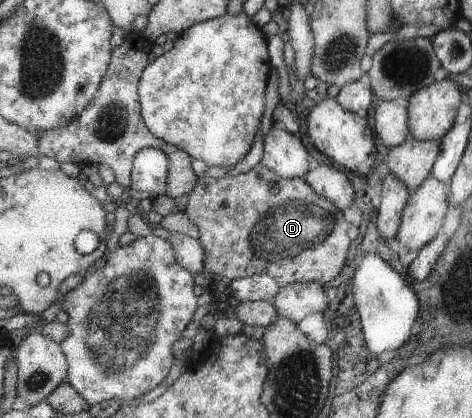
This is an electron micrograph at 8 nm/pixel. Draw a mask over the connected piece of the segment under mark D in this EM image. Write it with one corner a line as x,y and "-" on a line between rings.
260,161
246,173
238,174
237,176
224,176
221,178
200,177
187,201
186,213
193,219
193,222
200,230
198,239
206,250
205,269
229,280
245,278
256,274
266,274
272,276
281,287
293,284
294,282
320,282
324,284
332,281
334,277
338,277
340,271
344,269
344,265
348,263
348,251
352,247
350,237
348,237
350,225
342,218
342,215
344,215
342,210
333,201
318,195
317,191
314,191
314,188
310,187
310,183
304,178
286,179
279,176
269,167
266,167
263,161

